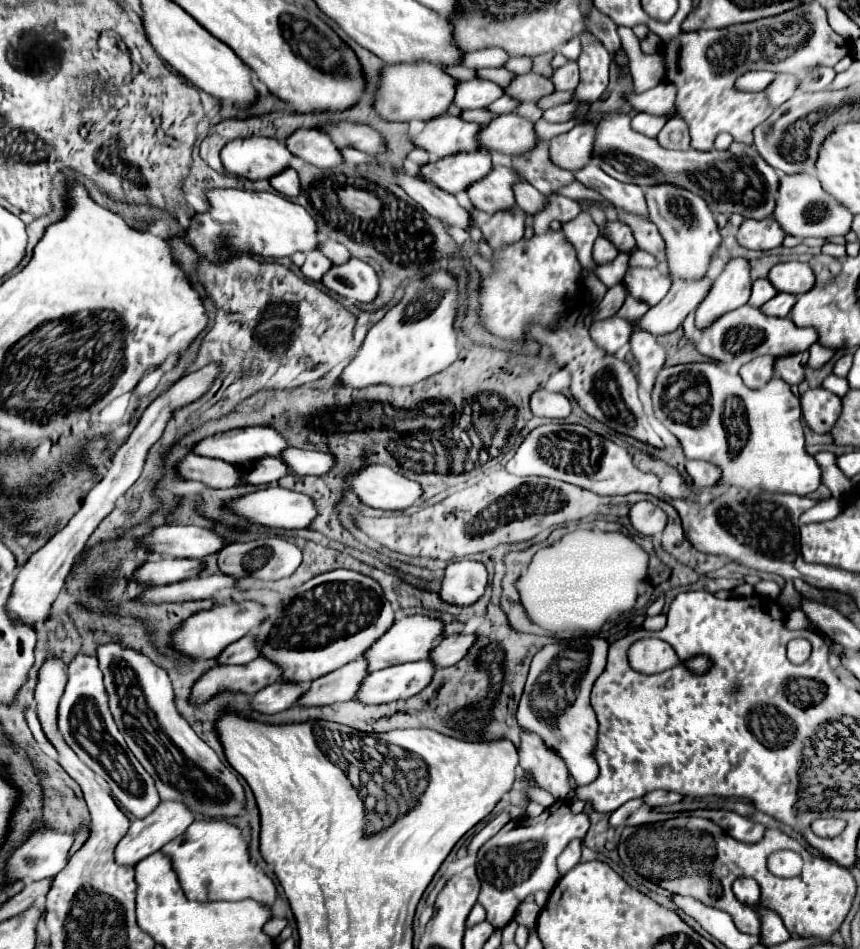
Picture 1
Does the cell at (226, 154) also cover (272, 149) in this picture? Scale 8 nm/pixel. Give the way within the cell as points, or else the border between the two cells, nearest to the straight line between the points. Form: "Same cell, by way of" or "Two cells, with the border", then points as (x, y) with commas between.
Same cell, by way of (249, 153)

